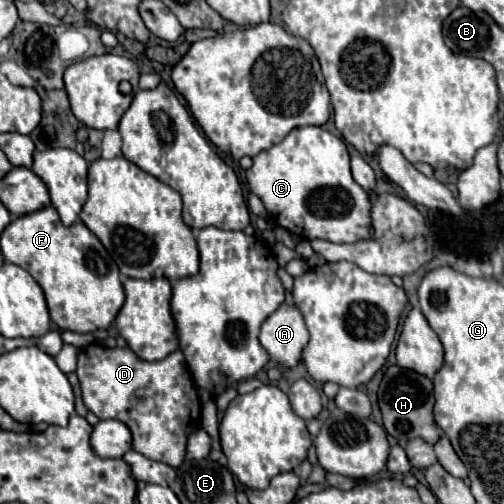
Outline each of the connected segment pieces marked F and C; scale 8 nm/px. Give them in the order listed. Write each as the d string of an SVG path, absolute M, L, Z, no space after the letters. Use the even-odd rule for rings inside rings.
M51 205L13 219L1 235L1 253L7 263L23 267L41 285L51 321L63 331L107 329L125 303L121 273L101 241L81 221L65 227Z
M297 127L281 143L255 155L245 177L277 225L301 239L355 243L369 237L369 193L351 177L347 145L323 127Z

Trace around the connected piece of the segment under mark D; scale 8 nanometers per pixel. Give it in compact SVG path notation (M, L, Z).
M91 343L79 349L77 377L85 407L99 419L117 419L125 423L133 435L135 451L171 467L183 463L187 439L201 427L201 401L179 349L163 361L147 363L129 347L107 349Z

